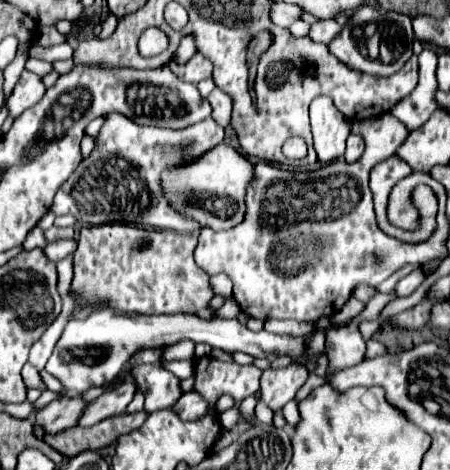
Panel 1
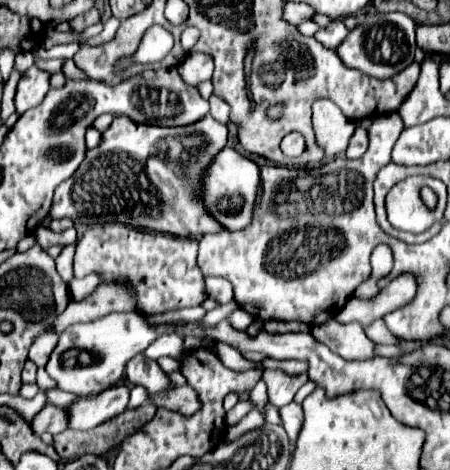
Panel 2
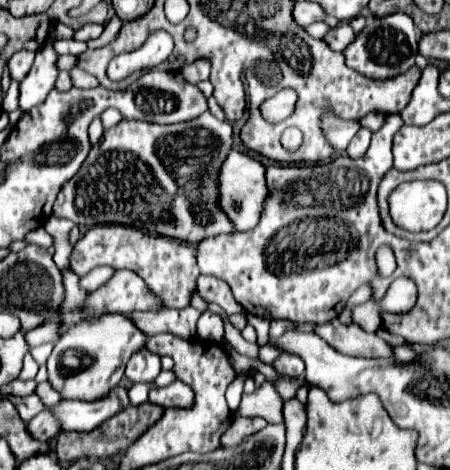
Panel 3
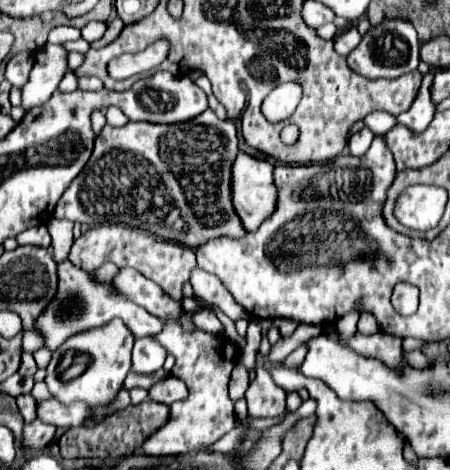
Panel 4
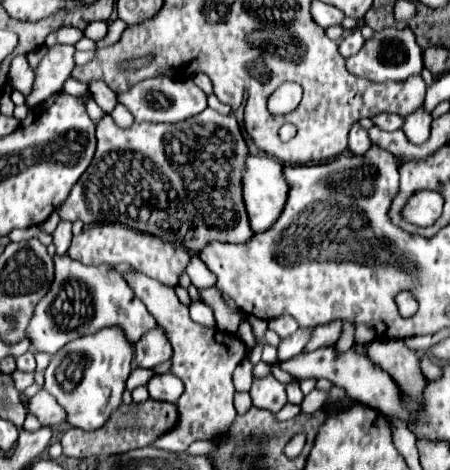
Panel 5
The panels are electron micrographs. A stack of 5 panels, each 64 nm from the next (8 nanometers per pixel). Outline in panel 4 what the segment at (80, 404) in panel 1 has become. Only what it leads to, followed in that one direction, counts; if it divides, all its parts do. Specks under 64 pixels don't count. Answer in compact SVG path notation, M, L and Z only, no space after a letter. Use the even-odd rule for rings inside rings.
M34 420L30 424L24 426L24 436L22 436L22 442L24 442L24 454L36 454L36 452L42 452L54 438L56 434L56 428L52 424L44 424L42 420Z

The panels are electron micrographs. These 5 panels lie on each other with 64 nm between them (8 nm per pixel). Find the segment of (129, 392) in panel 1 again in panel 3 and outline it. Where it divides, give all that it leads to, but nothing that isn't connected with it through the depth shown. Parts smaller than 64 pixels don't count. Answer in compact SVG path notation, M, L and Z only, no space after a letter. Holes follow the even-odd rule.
M116 386L108 396L104 396L104 400L94 402L62 400L58 406L50 410L62 422L62 430L88 432L92 428L98 428L104 420L112 418L116 412L124 410L128 404L128 390L124 386Z

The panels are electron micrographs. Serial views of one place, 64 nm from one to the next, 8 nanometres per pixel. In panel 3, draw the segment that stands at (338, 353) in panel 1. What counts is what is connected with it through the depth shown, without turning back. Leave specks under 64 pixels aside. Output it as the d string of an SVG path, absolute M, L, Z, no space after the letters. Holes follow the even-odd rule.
M330 320L328 324L316 326L314 330L322 340L332 344L332 348L338 348L338 352L344 352L348 356L362 356L362 358L386 358L392 356L390 346L380 340L376 334L364 332L356 324L340 324L338 320Z

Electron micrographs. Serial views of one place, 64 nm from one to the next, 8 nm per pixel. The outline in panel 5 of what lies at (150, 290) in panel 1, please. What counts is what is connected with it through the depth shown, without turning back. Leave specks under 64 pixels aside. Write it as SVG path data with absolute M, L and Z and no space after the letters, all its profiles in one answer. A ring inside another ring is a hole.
M118 222L112 224L94 223L88 230L84 230L80 236L72 238L72 246L68 248L68 256L74 260L80 260L86 266L96 264L130 264L138 272L162 282L168 288L176 288L180 276L186 272L186 266L192 258L192 254L186 248L178 248L172 242L160 240L152 234L144 234L138 230L132 230Z

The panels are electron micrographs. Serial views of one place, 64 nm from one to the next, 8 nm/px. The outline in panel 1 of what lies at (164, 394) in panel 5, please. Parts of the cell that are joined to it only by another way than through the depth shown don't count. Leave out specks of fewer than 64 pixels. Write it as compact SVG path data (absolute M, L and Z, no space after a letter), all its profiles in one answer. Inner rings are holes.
M184 392L178 402L180 402L180 408L176 404L174 412L178 414L180 410L182 420L200 420L200 416L206 416L210 412L210 404L198 392Z

